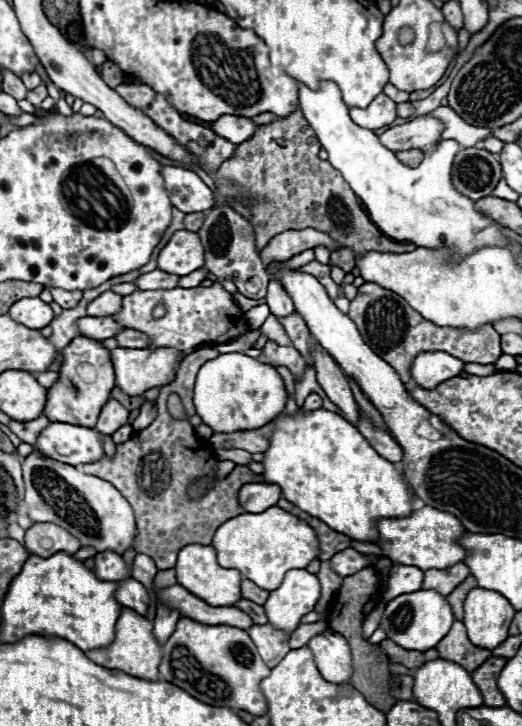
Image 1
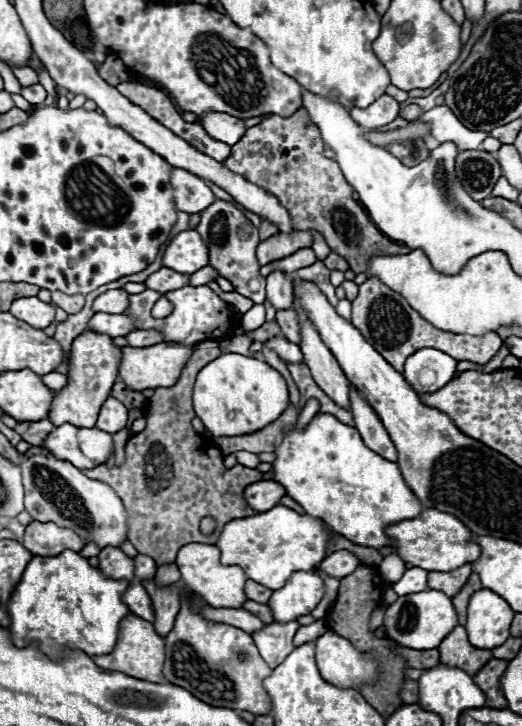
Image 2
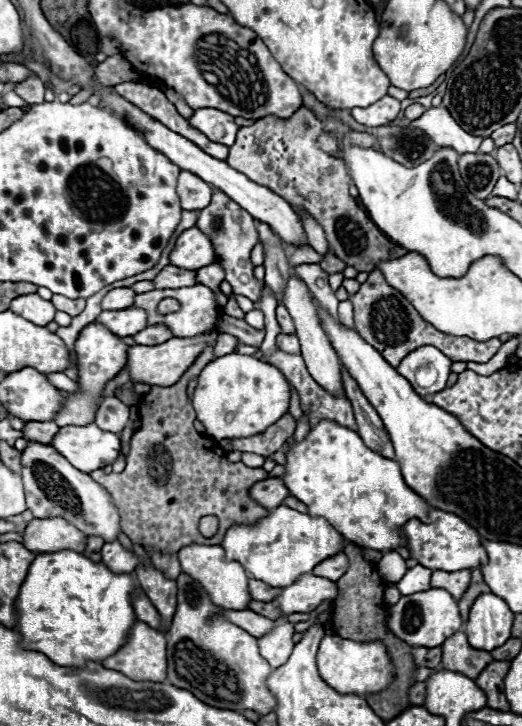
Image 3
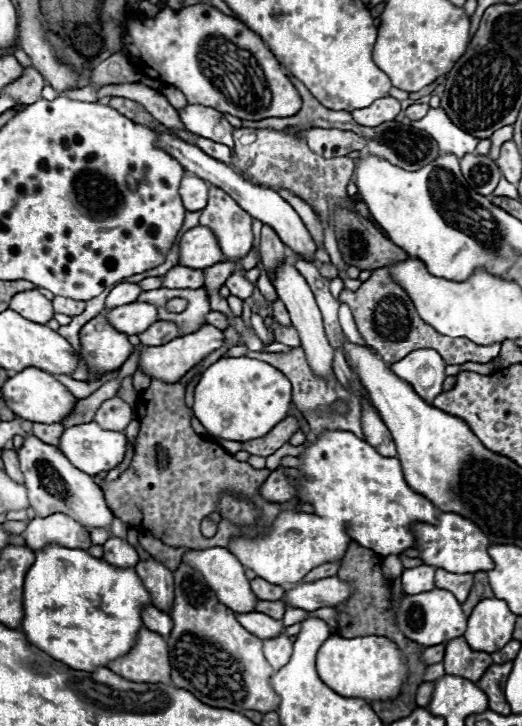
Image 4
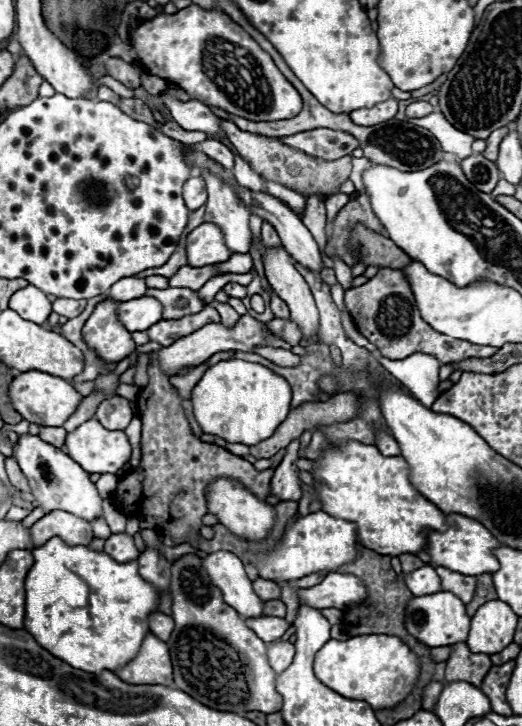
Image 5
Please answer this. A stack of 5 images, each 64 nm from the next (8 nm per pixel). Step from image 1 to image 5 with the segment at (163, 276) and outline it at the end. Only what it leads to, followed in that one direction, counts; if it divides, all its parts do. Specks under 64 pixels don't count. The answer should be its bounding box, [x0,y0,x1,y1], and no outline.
[168,266,218,290]

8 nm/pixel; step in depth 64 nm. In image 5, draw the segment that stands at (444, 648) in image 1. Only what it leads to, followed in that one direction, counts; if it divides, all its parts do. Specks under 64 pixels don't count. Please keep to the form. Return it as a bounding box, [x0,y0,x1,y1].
[446,642,492,688]

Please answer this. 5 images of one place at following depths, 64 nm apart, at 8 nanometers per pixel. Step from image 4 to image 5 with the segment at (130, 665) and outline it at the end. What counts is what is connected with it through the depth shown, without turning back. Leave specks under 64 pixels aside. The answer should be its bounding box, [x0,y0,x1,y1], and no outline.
[116,634,172,686]

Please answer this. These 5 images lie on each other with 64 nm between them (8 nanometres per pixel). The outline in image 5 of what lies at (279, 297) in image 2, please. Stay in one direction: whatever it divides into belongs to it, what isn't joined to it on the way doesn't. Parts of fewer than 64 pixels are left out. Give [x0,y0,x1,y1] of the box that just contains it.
[262,222,280,246]

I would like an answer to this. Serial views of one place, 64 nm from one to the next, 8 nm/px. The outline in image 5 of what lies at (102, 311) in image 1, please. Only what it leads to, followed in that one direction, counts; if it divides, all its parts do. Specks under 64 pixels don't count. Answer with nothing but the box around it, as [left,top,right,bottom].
[110,276,148,300]

